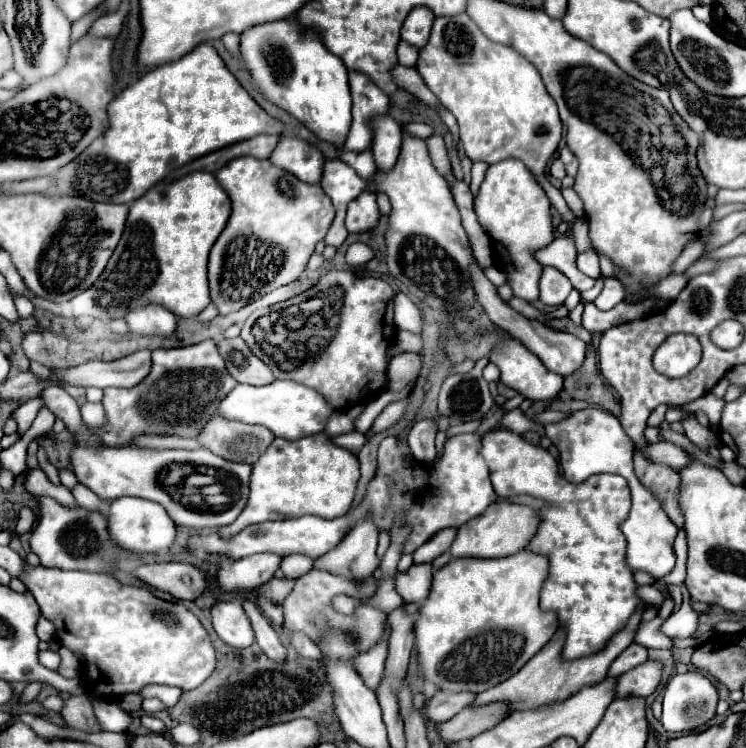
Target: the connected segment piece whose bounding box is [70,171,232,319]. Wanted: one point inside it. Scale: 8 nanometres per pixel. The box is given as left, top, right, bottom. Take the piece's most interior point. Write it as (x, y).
(162, 256)

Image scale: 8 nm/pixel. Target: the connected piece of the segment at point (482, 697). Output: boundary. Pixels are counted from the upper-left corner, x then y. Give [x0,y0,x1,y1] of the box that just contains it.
[472,603,646,711]

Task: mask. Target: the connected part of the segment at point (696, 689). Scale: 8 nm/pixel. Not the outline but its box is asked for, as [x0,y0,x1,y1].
[660,671,718,731]

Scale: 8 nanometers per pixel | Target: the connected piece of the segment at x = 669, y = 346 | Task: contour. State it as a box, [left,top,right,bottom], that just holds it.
[654,335,702,377]

